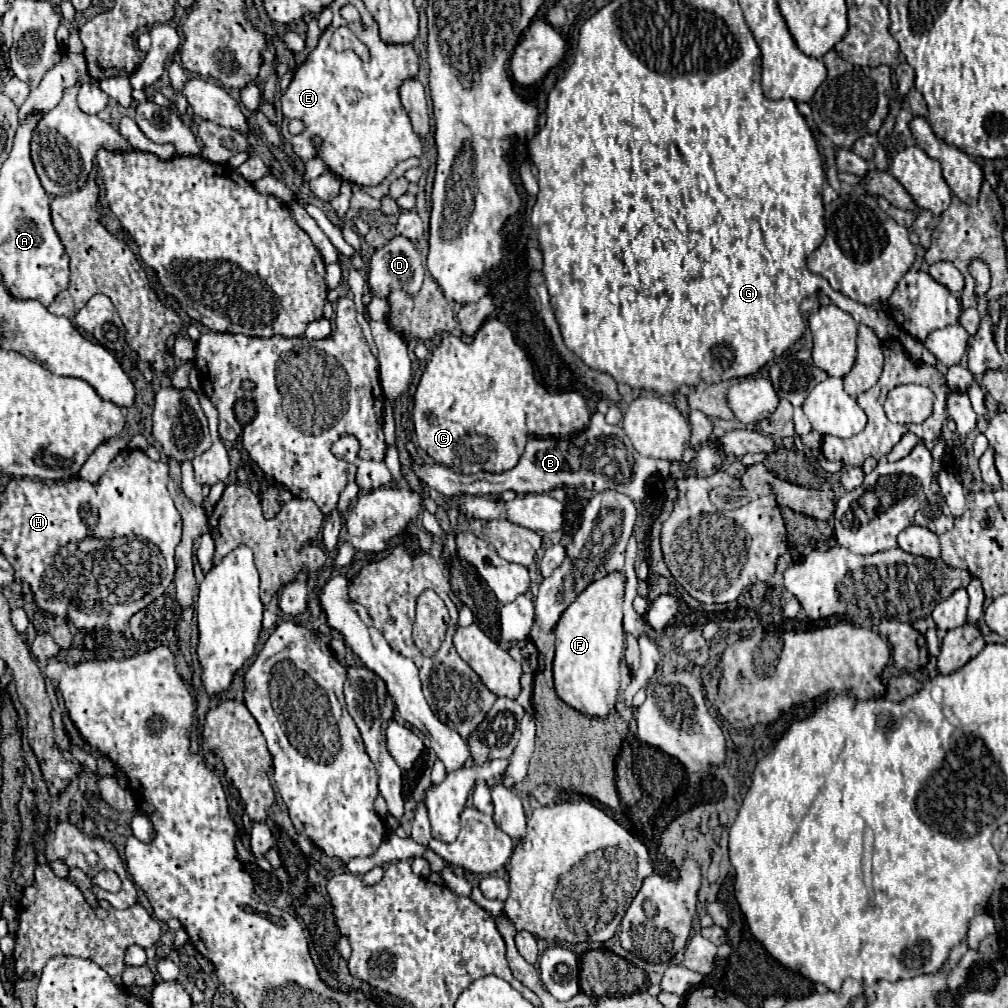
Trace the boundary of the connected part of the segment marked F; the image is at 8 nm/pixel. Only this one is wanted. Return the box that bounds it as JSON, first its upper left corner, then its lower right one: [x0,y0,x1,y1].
[554,572,624,718]

